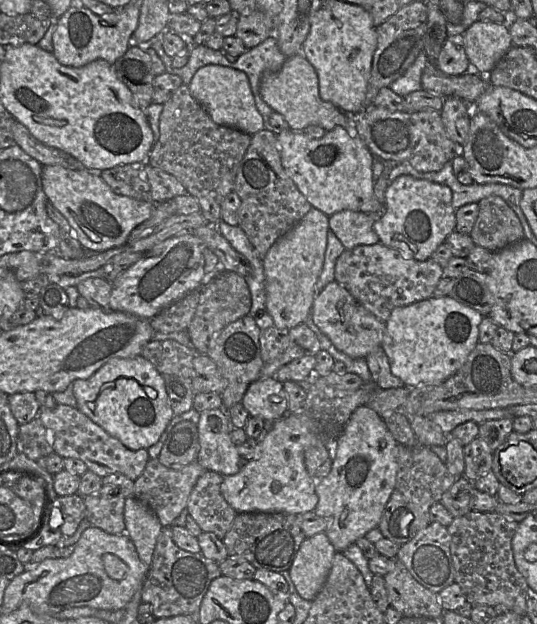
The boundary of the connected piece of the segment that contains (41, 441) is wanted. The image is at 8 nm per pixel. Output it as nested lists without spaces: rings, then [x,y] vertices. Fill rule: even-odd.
[[[38,417],[19,426],[17,450],[34,461],[54,452],[46,439],[46,428]]]

